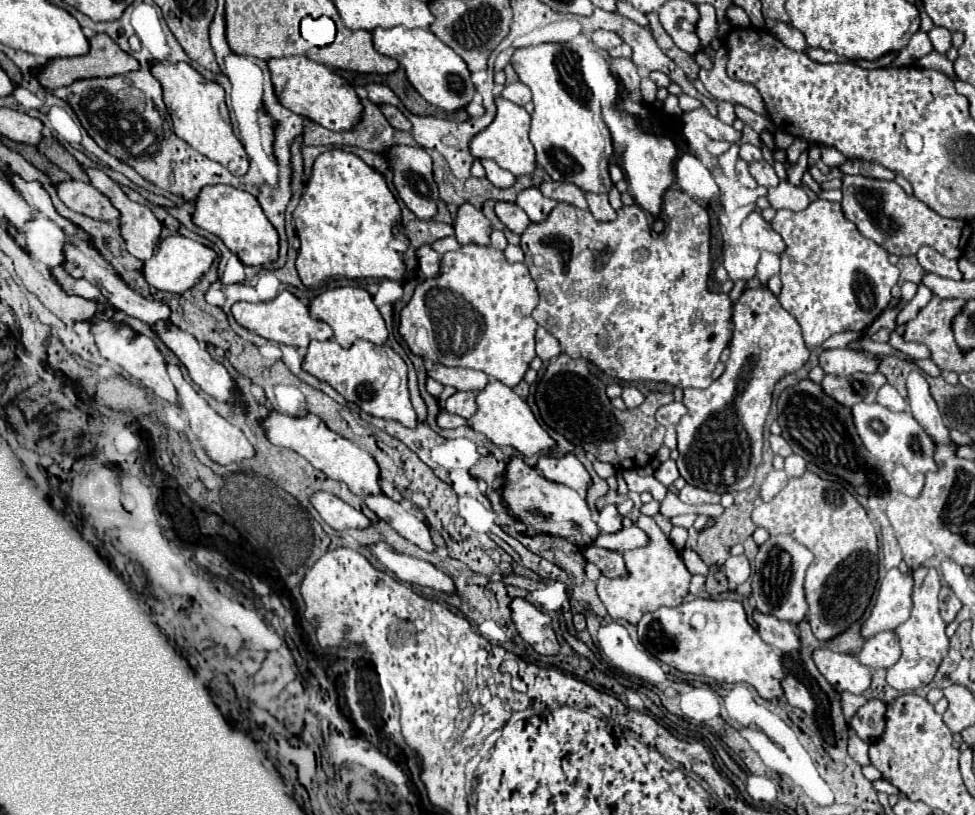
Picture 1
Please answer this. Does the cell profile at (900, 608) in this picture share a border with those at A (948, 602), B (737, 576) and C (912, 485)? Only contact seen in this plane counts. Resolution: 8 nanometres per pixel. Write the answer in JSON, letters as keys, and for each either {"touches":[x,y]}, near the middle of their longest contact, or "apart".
{"A":"apart","B":"apart","C":"apart"}

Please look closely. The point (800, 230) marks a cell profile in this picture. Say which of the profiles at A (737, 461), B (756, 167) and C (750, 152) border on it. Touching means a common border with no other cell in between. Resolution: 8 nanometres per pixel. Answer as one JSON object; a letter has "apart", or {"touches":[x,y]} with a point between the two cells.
{"A":{"touches":[796,321]},"B":"apart","C":"apart"}

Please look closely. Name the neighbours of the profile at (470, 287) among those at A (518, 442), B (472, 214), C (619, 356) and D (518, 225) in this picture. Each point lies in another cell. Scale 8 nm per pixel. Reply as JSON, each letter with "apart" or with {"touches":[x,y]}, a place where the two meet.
{"A":{"touches":[501,382]},"B":{"touches":[476,244]},"C":{"touches":[537,292]},"D":"apart"}

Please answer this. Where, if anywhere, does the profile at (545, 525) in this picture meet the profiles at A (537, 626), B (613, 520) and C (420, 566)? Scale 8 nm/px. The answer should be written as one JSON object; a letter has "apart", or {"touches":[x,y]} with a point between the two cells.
{"A":"apart","B":{"touches":[597,526]},"C":"apart"}

